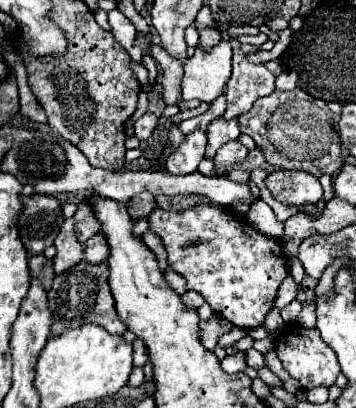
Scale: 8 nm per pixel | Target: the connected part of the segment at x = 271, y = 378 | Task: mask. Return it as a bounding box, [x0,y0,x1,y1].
[258,367,284,387]

